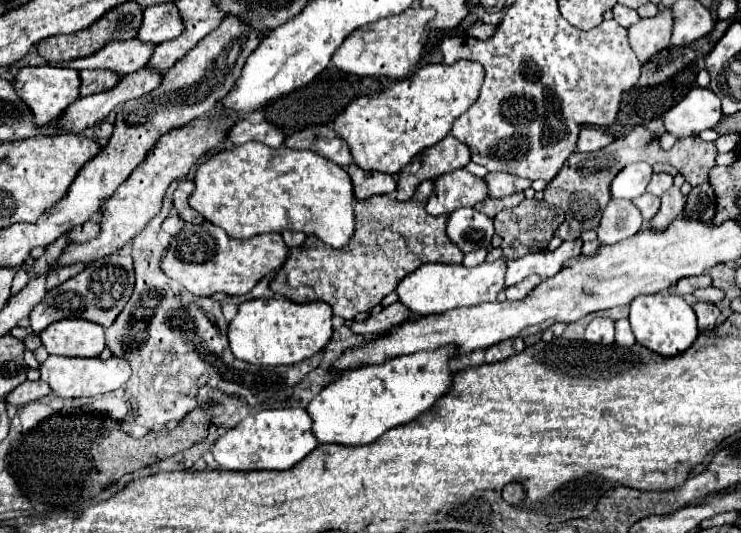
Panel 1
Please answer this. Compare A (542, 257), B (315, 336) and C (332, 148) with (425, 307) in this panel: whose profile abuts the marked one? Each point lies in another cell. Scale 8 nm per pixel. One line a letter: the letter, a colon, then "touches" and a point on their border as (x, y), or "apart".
A: touches (506, 273)
B: apart
C: apart

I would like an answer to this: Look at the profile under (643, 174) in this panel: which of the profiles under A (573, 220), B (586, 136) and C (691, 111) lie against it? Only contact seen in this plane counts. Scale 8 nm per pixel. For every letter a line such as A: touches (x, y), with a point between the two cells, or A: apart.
A: touches (624, 167)
B: apart
C: apart

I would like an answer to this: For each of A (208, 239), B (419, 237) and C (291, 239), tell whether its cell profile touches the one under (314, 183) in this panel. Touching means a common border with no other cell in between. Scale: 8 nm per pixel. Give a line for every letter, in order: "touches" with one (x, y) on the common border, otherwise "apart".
A: touches (237, 237)
B: touches (350, 238)
C: touches (294, 231)

